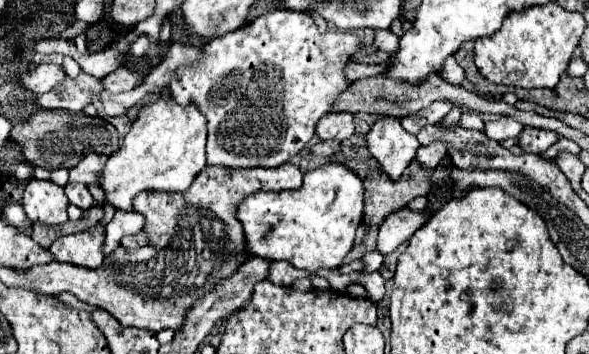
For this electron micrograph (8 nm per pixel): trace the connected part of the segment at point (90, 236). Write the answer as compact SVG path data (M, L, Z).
M105 203L103 205L104 217L100 225L84 231L84 233L74 233L74 235L66 235L66 237L58 237L52 247L50 253L54 255L56 261L62 263L72 263L78 267L86 267L86 269L94 269L100 267L104 261L102 255L102 243L104 243L104 233L106 225L112 220L115 213L112 205Z

